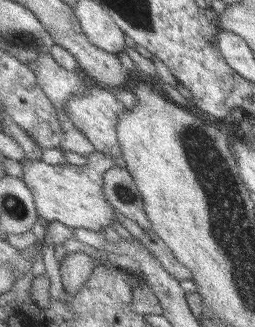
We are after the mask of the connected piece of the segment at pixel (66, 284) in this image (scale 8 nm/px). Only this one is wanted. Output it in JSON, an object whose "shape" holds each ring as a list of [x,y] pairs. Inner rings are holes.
{"shape":[[[90,251],[67,253],[58,263],[62,289],[71,295],[84,284],[91,270],[95,267]]]}

